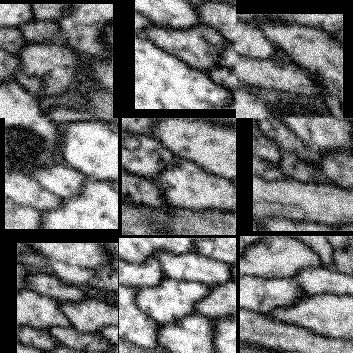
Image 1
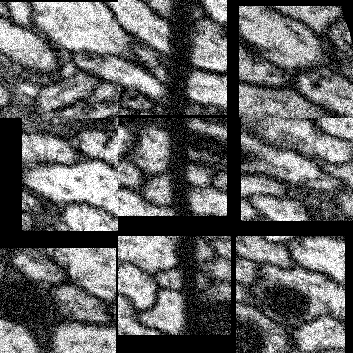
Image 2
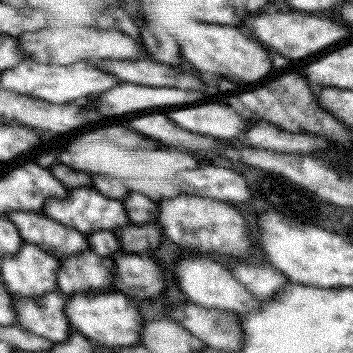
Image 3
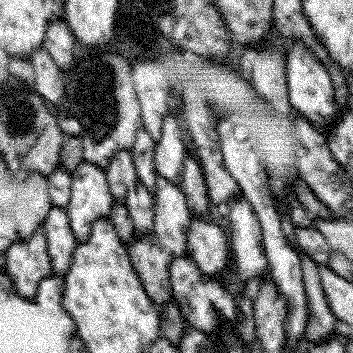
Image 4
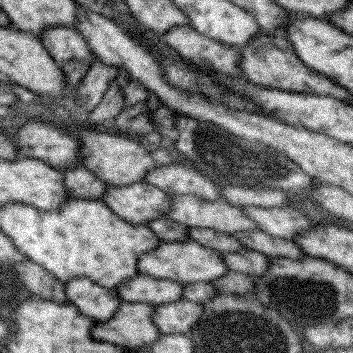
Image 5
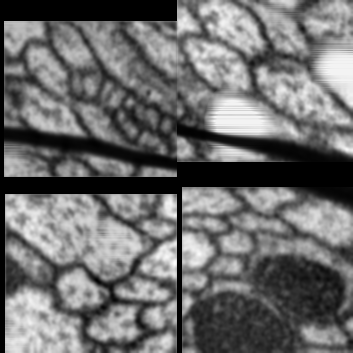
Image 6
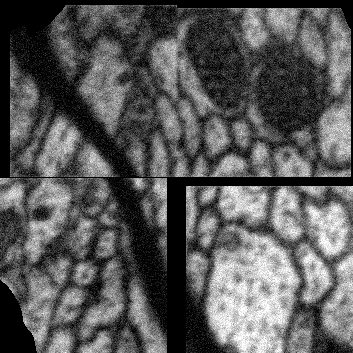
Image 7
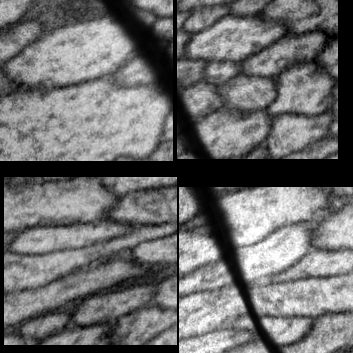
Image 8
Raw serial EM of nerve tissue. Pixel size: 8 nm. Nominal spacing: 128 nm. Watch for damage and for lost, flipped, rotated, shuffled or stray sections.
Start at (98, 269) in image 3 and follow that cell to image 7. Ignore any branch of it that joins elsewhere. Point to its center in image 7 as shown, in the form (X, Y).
(294, 169)

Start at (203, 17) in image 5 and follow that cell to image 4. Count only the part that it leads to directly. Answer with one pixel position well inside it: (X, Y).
(310, 88)

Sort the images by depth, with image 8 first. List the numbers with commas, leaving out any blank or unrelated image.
8, 3, 1, 4, 7, 6, 5, 2

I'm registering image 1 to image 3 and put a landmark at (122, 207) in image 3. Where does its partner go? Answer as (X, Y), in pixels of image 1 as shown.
(28, 351)

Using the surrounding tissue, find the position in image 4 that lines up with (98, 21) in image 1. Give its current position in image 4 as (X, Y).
(115, 141)

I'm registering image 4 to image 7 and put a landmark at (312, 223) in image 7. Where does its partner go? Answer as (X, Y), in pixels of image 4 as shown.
(36, 236)

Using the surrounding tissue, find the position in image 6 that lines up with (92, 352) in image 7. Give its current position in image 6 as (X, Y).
(35, 49)

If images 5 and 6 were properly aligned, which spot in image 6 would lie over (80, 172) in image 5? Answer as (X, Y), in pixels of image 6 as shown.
(88, 171)

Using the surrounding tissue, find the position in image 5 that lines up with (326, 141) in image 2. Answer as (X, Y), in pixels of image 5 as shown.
(344, 156)

